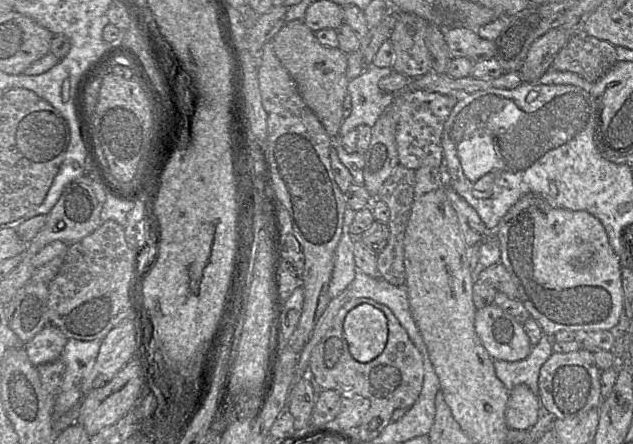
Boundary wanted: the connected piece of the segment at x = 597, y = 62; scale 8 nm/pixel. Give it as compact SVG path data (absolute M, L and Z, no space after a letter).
M577 33L555 55L549 70L570 71L589 82L597 82L616 63L615 46L586 33Z

